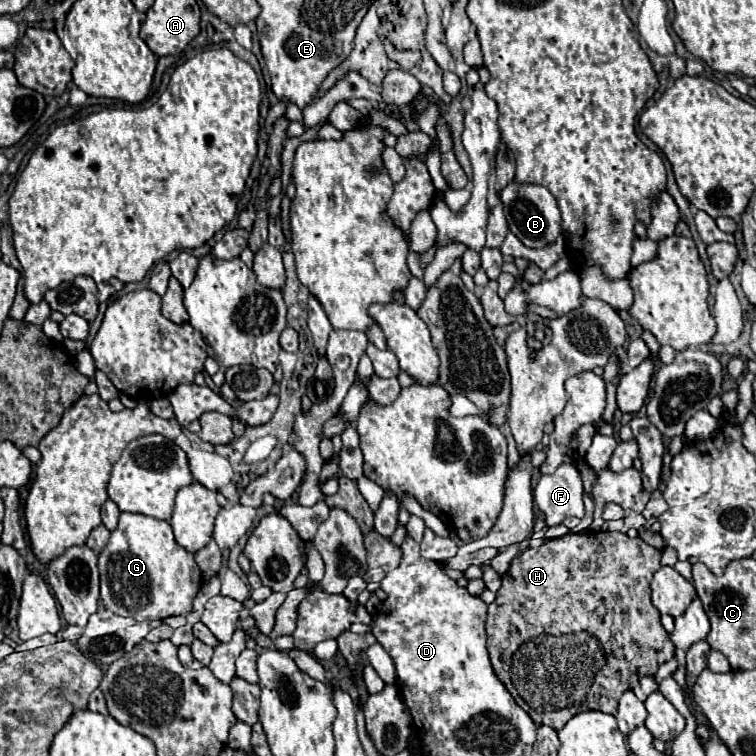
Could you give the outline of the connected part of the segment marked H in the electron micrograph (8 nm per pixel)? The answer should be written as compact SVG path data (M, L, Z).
M568 533L560 539L550 539L548 543L540 545L538 549L528 549L522 555L514 557L510 563L508 573L502 577L502 587L496 593L496 601L488 605L488 619L486 619L486 633L488 633L488 655L494 667L496 677L504 683L504 687L512 693L514 701L532 717L534 723L548 725L552 729L562 729L566 721L570 721L576 713L584 711L602 711L602 713L616 713L616 703L620 695L632 689L630 681L638 681L642 675L654 677L658 667L675 656L675 646L670 641L670 635L660 623L660 611L650 603L650 581L652 573L662 567L660 551L646 545L640 537L628 537L624 533Z

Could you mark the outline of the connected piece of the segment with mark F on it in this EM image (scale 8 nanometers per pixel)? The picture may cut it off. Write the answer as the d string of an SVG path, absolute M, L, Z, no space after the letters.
M562 463L552 475L542 475L536 489L534 501L540 511L546 513L546 525L560 525L564 517L584 519L584 487L580 473L574 465Z

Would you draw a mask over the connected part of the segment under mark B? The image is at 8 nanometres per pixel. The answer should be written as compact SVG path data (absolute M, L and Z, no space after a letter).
M512 181L500 191L500 199L504 203L504 215L506 215L510 231L526 247L542 249L560 237L560 233L562 233L560 209L556 205L554 195L546 187L542 187L542 185L518 185L516 181Z

